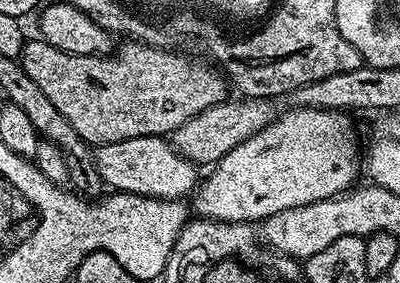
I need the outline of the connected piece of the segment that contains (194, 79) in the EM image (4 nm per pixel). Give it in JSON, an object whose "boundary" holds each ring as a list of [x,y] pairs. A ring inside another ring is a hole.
{"boundary":[[[41,37],[31,38],[22,49],[20,62],[24,73],[44,89],[48,101],[68,117],[72,129],[87,144],[149,135],[166,137],[184,121],[196,117],[196,113],[227,102],[228,80],[213,62],[189,59],[178,49],[133,41],[123,44],[116,53],[105,57],[64,53]]]}

